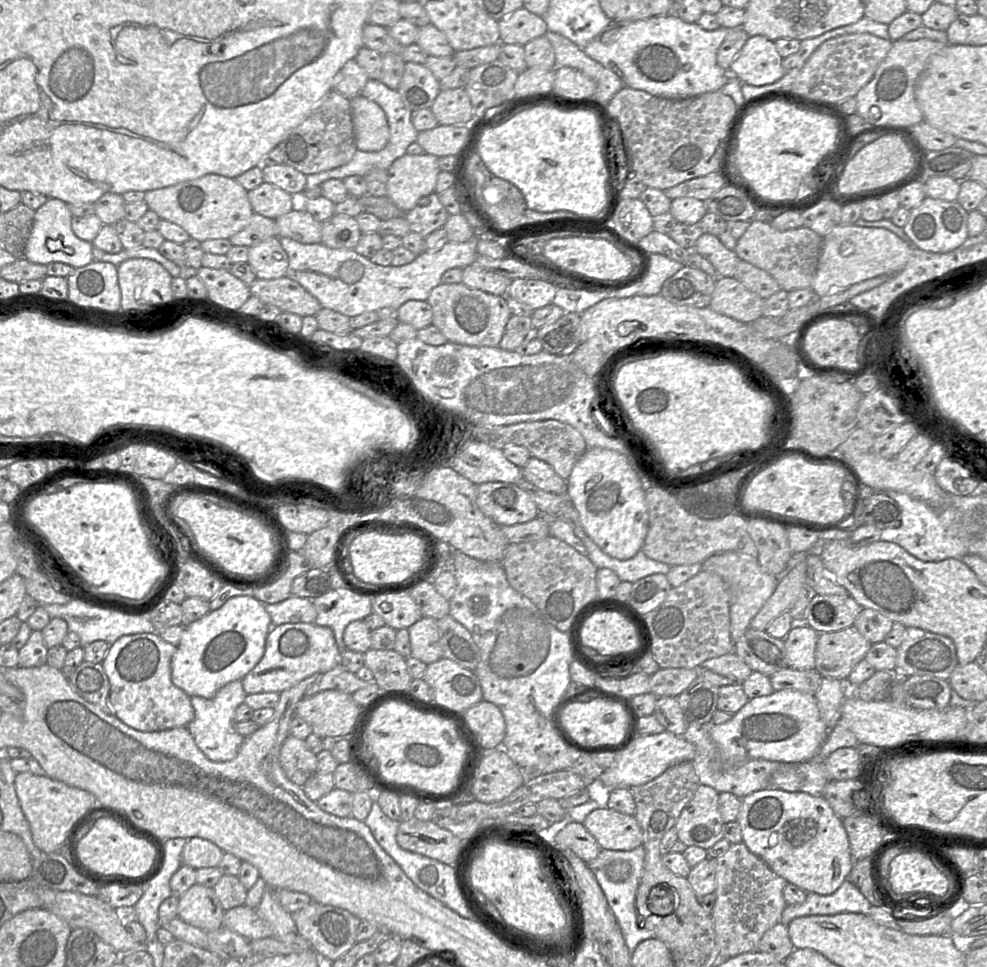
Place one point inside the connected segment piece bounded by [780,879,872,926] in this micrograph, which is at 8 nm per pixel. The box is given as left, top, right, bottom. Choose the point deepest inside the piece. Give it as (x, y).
(847, 898)

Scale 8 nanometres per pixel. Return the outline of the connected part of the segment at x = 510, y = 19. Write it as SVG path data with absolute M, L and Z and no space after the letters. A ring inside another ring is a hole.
M524 7L503 16L498 21L500 43L525 45L530 40L547 32L547 25L541 16Z

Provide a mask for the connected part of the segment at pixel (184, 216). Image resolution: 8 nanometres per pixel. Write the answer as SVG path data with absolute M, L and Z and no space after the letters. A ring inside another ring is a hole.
M206 174L175 185L147 191L144 201L160 219L179 225L191 238L199 242L230 239L249 224L254 214L248 191L235 178L218 174Z

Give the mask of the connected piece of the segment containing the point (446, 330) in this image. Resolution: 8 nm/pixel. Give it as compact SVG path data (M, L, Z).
M461 283L440 284L432 289L427 302L433 312L433 325L449 342L469 346L498 346L511 317L507 296L493 295Z

